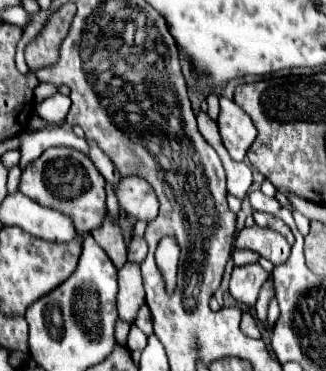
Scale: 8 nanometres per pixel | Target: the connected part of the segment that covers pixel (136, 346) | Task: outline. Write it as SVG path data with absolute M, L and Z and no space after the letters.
M133 324L131 330L129 330L129 338L127 338L129 350L139 350L141 352L145 348L145 344L147 344L147 336Z

